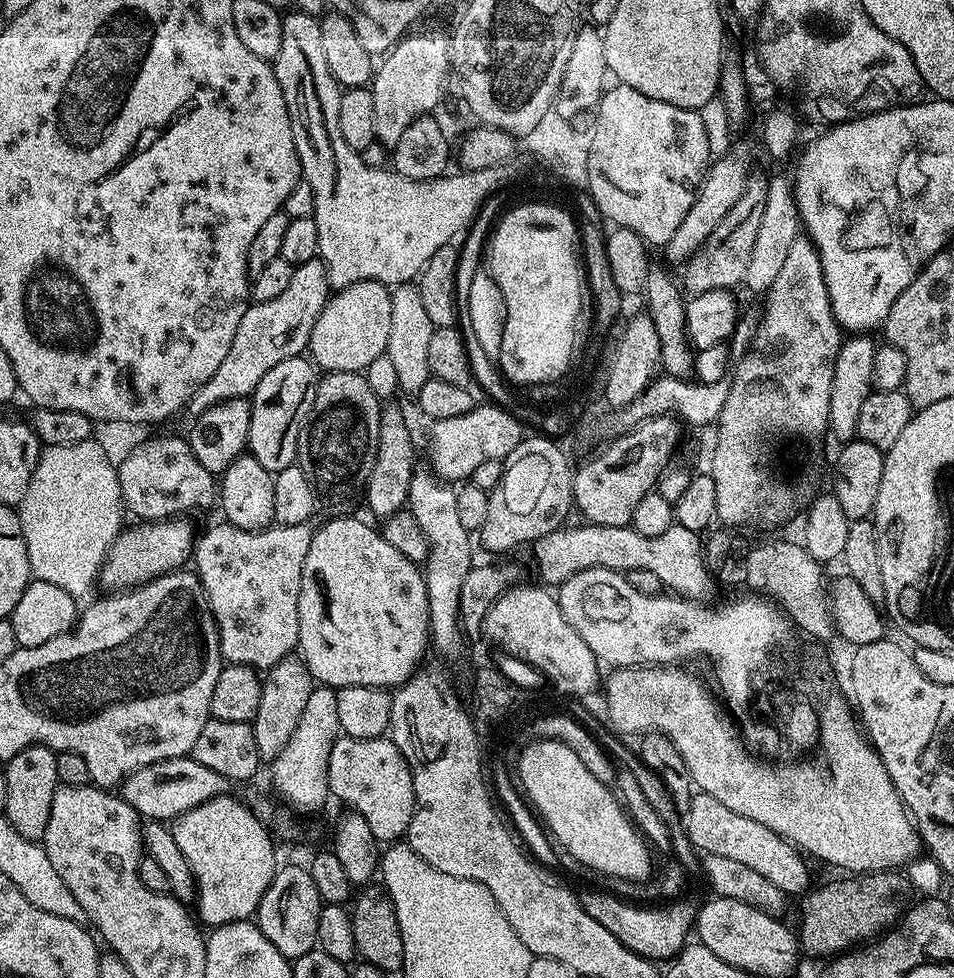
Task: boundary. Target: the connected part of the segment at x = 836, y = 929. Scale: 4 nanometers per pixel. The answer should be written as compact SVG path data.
M894 870L883 872L871 872L845 876L842 880L834 880L818 890L811 889L802 899L800 908L800 932L798 930L798 942L801 949L812 954L841 953L855 944L873 939L888 927L891 927L901 916L909 892L912 892L908 878Z

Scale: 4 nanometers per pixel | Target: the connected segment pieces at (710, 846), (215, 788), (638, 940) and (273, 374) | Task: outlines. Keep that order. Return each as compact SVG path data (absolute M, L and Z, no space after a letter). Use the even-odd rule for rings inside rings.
M701 791L693 795L686 815L688 817L684 824L688 827L688 840L694 847L701 848L701 853L713 852L722 854L722 858L734 858L734 862L742 862L750 866L750 870L758 870L762 878L770 878L770 882L774 882L774 886L778 886L778 890L782 890L789 897L799 897L809 887L805 857L774 830L754 822L754 818L734 814L734 810L722 806L718 798L707 796Z
M186 755L173 760L154 762L130 773L122 785L122 795L145 821L172 822L184 812L194 810L194 806L202 806L215 796L225 795L229 788L230 781L226 777L214 774L214 770L209 770L192 759L191 755Z
M600 890L596 896L596 904L600 908L589 907L588 913L590 918L594 918L594 922L606 926L606 930L610 930L610 934L614 934L614 938L618 938L618 942L622 942L622 946L626 946L631 952L637 952L638 955L645 956L647 960L653 962L661 962L660 960L668 962L689 943L690 933L694 928L693 909L688 909L684 904L674 903L678 902L669 903L672 904L669 908L641 906L639 903L629 902Z
M301 354L294 358L286 358L286 362L278 362L250 397L252 413L250 414L250 434L248 435L247 451L270 473L278 473L297 463L296 447L298 446L298 434L314 406L314 394L318 383L318 369L307 355Z

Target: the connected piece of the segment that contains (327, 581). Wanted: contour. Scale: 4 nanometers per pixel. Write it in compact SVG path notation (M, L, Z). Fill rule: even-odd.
M352 516L328 520L313 531L310 550L302 566L298 626L298 652L317 685L328 685L335 690L346 686L395 689L418 671L428 644L430 648L424 573L370 525Z

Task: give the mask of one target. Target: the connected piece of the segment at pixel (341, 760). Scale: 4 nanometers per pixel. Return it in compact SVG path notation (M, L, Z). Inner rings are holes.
M341 735L330 750L328 790L366 818L377 842L399 841L414 818L416 799L410 766L391 738L363 740Z

